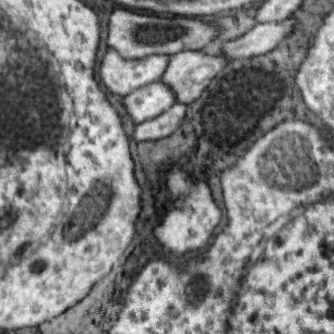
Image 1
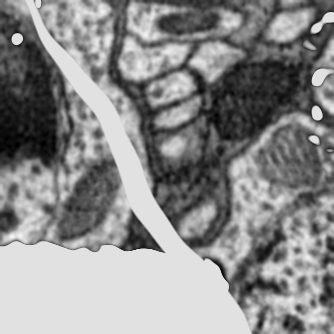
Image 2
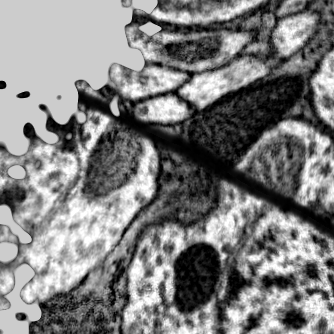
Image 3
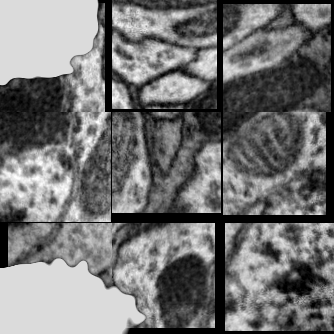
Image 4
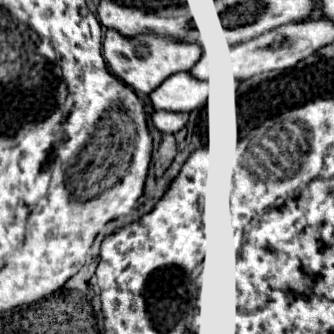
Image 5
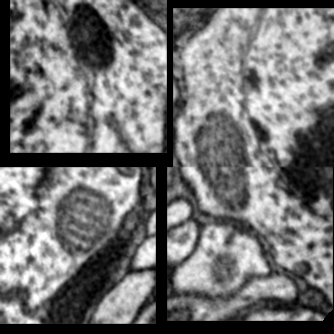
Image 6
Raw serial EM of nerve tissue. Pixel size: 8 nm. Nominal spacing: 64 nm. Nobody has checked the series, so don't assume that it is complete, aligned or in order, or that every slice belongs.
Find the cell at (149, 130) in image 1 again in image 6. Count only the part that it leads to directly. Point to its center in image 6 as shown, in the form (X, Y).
(176, 211)

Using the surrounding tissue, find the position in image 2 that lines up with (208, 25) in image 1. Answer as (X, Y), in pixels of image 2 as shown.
(219, 17)

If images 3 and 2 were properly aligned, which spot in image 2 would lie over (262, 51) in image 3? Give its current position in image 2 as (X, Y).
(274, 29)

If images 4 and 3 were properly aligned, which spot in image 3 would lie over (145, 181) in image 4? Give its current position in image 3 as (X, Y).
(157, 164)

